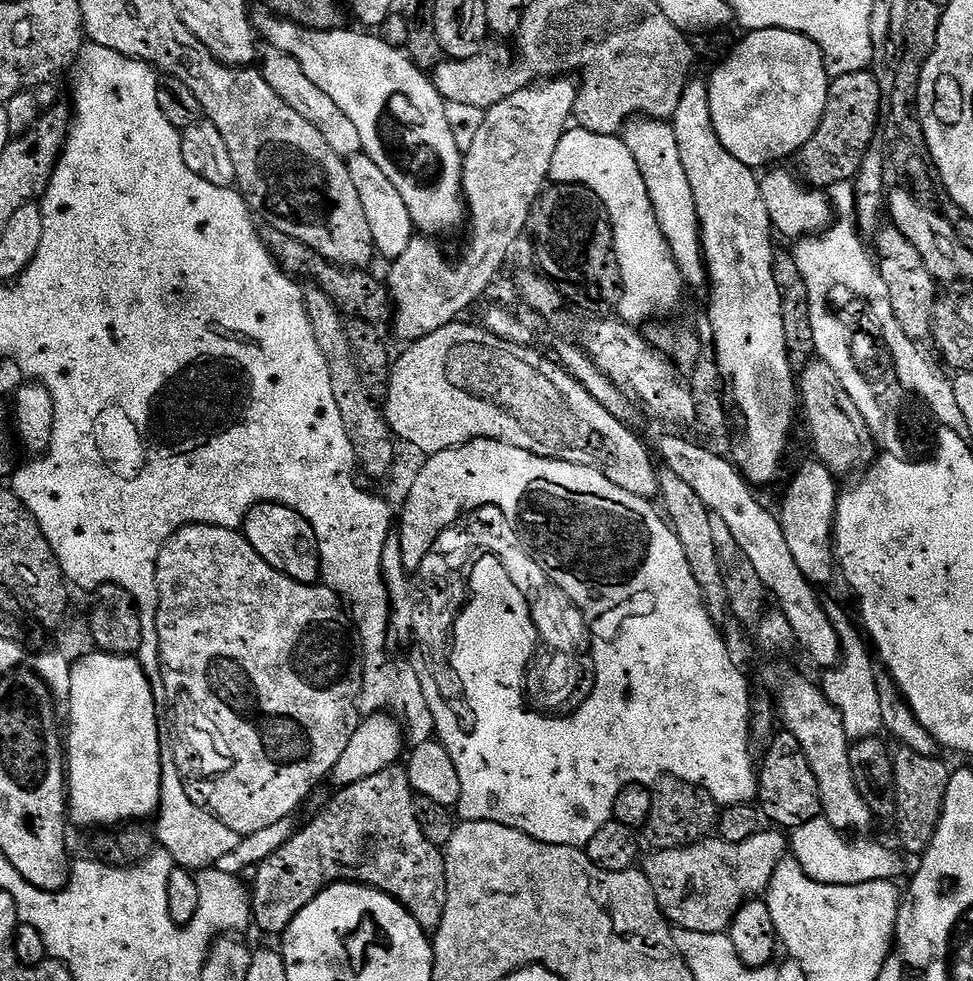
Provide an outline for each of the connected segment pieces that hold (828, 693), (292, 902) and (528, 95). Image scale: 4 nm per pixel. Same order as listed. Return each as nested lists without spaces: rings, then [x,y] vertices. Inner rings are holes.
[[[835,610],[829,611],[828,617],[830,618],[830,626],[834,626],[834,630],[840,639],[840,662],[836,667],[827,669],[823,673],[824,681],[822,681],[822,687],[824,697],[832,703],[834,710],[838,710],[838,714],[842,718],[844,735],[848,737],[849,741],[855,742],[864,740],[868,736],[876,736],[883,729],[884,723],[882,722],[882,704],[880,702],[880,695],[878,694],[878,686],[876,685],[878,670],[875,670],[872,666],[872,660],[874,664],[873,653],[870,651],[861,629],[853,617],[852,621],[846,613],[835,612]]]
[[[393,766],[378,770],[378,774],[370,774],[370,778],[362,778],[362,782],[354,782],[349,788],[339,789],[335,793],[337,796],[309,822],[308,825],[301,827],[282,846],[282,850],[274,850],[268,858],[262,861],[255,869],[256,881],[250,884],[250,895],[252,898],[252,919],[255,927],[260,927],[262,931],[269,932],[270,935],[279,937],[288,931],[290,922],[294,922],[297,914],[305,908],[314,898],[318,898],[320,892],[325,892],[332,884],[366,884],[370,888],[376,888],[379,892],[384,892],[388,896],[394,897],[400,905],[426,930],[435,930],[442,922],[442,910],[446,910],[446,866],[444,865],[444,853],[434,842],[422,834],[422,826],[418,826],[418,818],[414,814],[414,793],[408,781],[407,771],[403,767]]]
[[[545,78],[518,94],[510,94],[505,100],[485,111],[484,121],[471,143],[470,150],[463,153],[463,197],[470,224],[472,220],[472,233],[468,236],[469,248],[465,250],[464,257],[457,264],[451,264],[444,257],[443,250],[436,245],[439,243],[435,239],[416,234],[402,256],[391,261],[392,269],[386,275],[386,283],[394,305],[398,339],[404,340],[403,342],[421,340],[426,338],[426,334],[434,334],[434,330],[442,330],[442,326],[457,323],[463,317],[460,315],[495,282],[500,267],[507,262],[508,255],[512,252],[512,247],[519,242],[520,235],[525,235],[530,210],[549,179],[548,171],[554,158],[554,150],[558,150],[558,142],[568,131],[576,111],[578,88],[568,80],[571,79]]]

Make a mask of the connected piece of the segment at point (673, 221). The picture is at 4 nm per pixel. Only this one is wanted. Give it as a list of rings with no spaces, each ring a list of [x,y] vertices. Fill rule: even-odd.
[[[648,122],[645,125],[645,128],[634,129],[632,137],[627,137],[628,149],[638,162],[638,170],[642,170],[654,206],[654,218],[658,218],[658,230],[662,230],[662,238],[666,238],[670,246],[680,277],[689,289],[705,287],[708,271],[700,246],[700,223],[694,206],[694,190],[690,190],[690,178],[686,178],[686,170],[682,170],[678,138],[674,138],[671,123]]]

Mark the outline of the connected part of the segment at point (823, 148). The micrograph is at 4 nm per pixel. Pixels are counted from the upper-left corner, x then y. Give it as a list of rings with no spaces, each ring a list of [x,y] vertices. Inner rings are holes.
[[[871,70],[842,74],[829,83],[822,122],[810,142],[806,142],[798,153],[799,175],[805,184],[817,190],[827,190],[838,182],[849,182],[855,177],[862,158],[874,144],[872,138],[880,118],[880,99],[882,93]]]

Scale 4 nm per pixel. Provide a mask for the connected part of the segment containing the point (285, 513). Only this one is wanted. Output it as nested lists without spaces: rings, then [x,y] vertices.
[[[254,505],[250,514],[244,519],[242,531],[244,537],[250,542],[250,546],[254,546],[254,550],[258,550],[258,554],[262,554],[262,558],[266,558],[266,562],[274,566],[274,570],[303,584],[315,584],[321,579],[318,538],[310,522],[306,522],[306,518],[302,518],[302,514],[298,514],[290,506]]]

